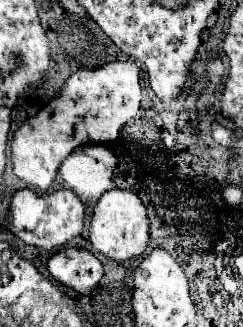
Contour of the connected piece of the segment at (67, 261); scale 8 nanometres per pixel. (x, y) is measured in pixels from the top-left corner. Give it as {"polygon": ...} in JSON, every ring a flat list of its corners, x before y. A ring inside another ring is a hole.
{"polygon":[[64,247,48,259,50,275,64,287,84,295,90,293,104,275,102,263,86,249]]}

